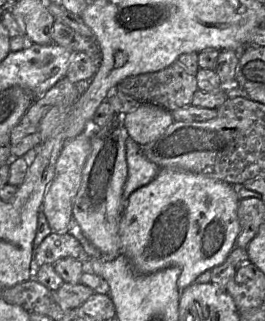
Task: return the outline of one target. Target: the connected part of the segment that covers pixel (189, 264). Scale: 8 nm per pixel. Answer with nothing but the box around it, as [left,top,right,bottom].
[119,168,240,293]

